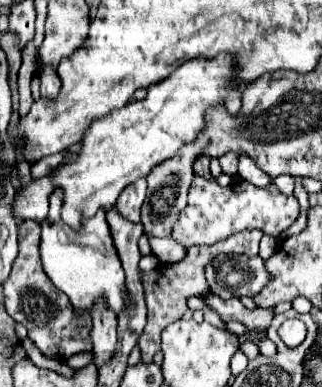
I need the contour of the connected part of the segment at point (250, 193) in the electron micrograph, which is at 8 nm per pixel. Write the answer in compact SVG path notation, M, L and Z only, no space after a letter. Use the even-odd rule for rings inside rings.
M193 177L189 187L189 203L179 213L179 221L173 229L173 239L183 247L213 245L243 229L261 229L267 235L281 237L299 217L299 203L295 197L285 197L271 183L267 187L255 187L247 181L235 181L229 187L221 187L213 177Z

